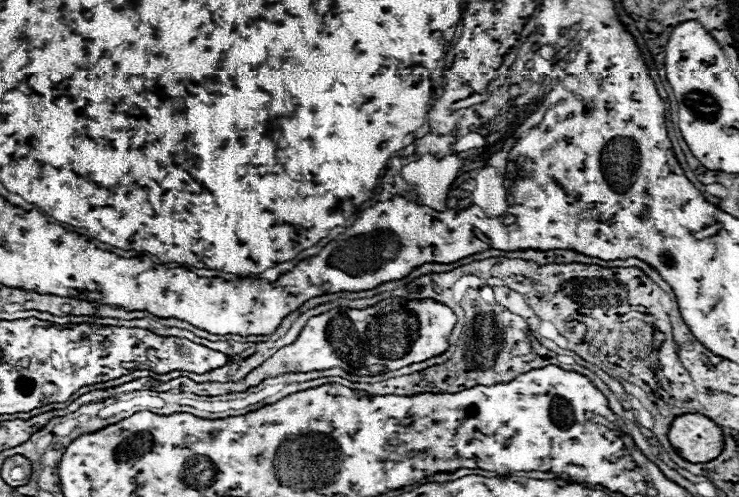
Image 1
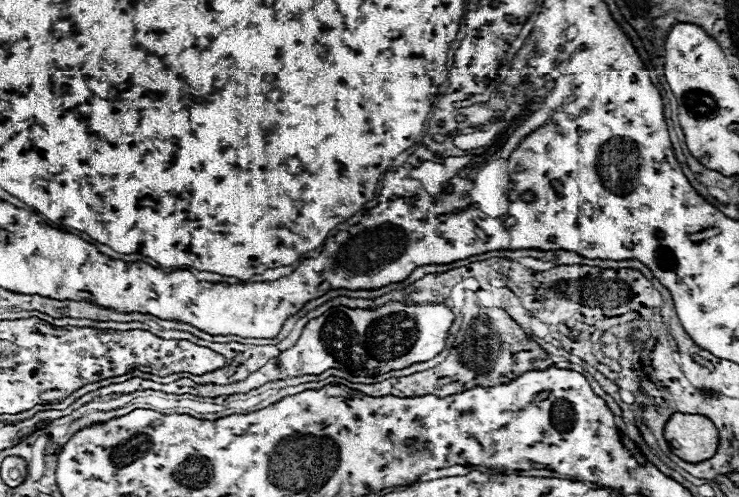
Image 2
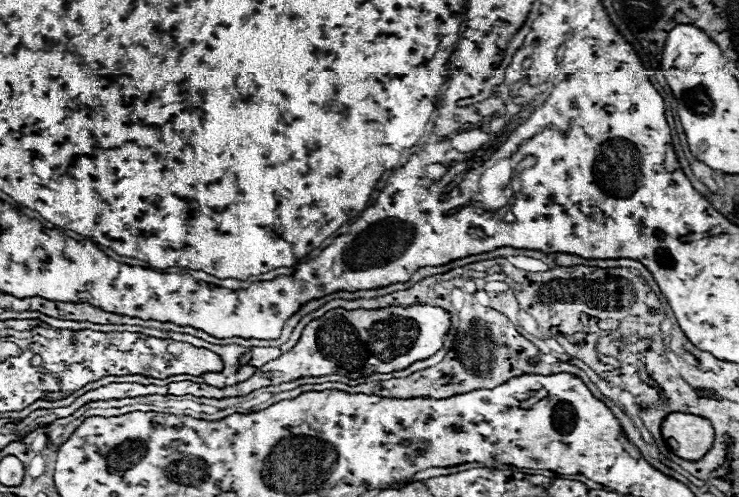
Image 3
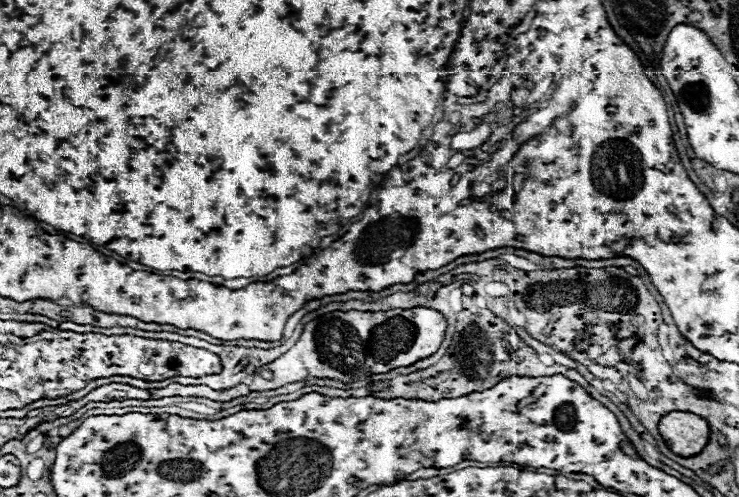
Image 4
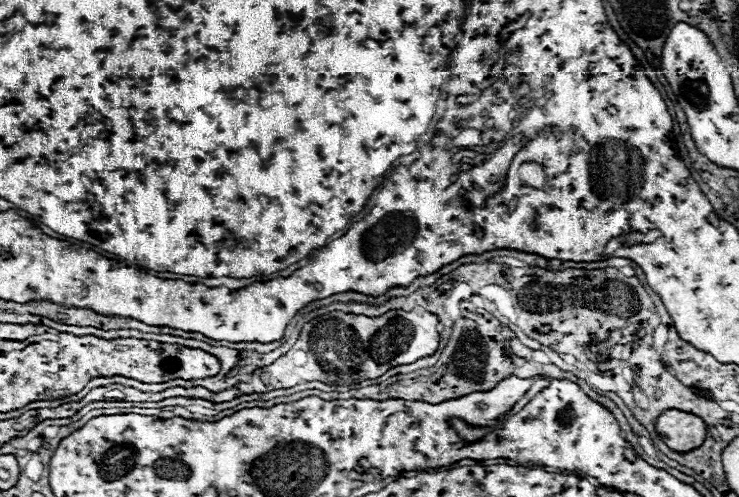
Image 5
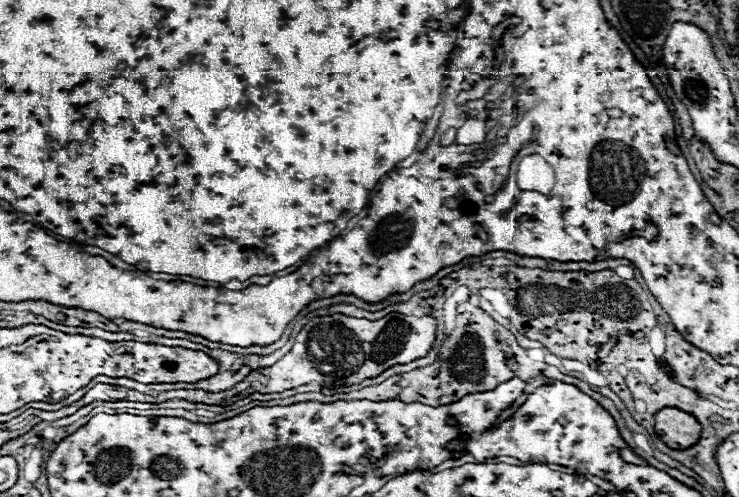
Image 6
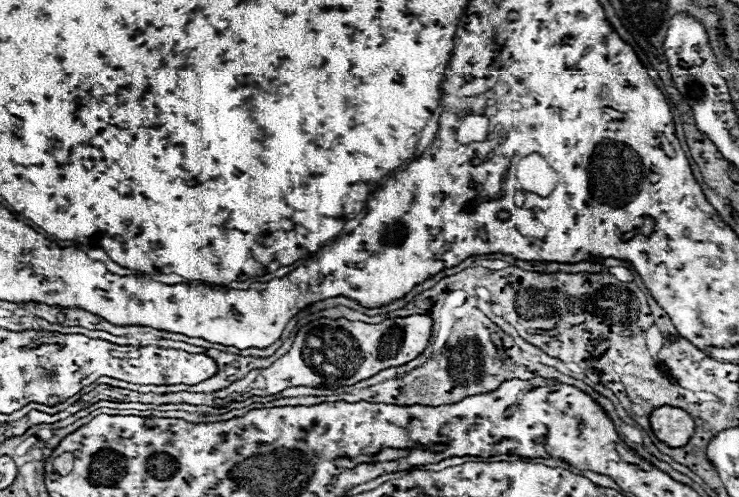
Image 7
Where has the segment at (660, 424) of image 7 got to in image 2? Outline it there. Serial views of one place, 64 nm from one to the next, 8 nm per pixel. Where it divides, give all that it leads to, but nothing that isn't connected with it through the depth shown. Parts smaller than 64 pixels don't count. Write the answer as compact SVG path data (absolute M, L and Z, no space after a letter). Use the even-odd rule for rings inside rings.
M676 412L664 428L664 438L674 454L686 462L702 462L716 454L718 430L710 418Z

